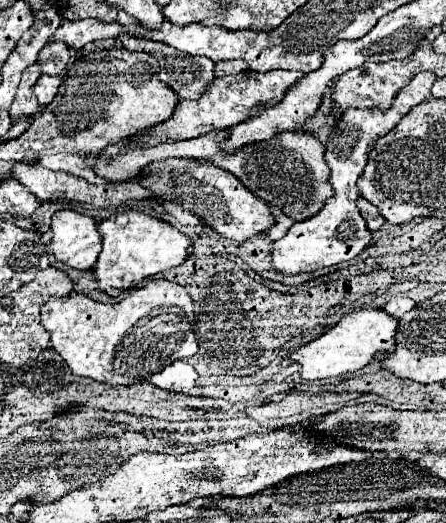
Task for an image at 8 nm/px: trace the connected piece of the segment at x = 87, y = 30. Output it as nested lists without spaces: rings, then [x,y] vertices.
[[[64,20],[56,28],[52,40],[66,42],[70,48],[80,50],[88,42],[94,42],[100,38],[116,38],[120,34],[120,30],[122,30],[122,26],[118,22],[104,24],[100,20],[76,20],[76,22]]]

